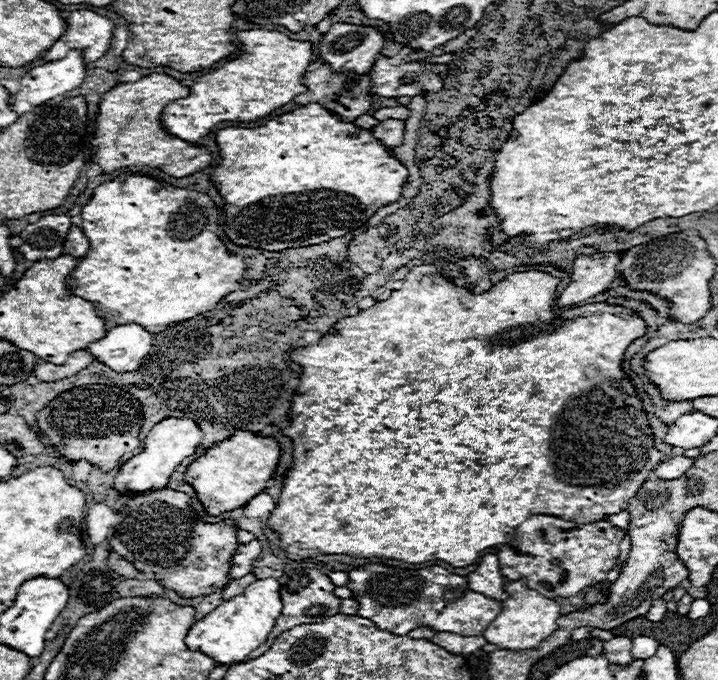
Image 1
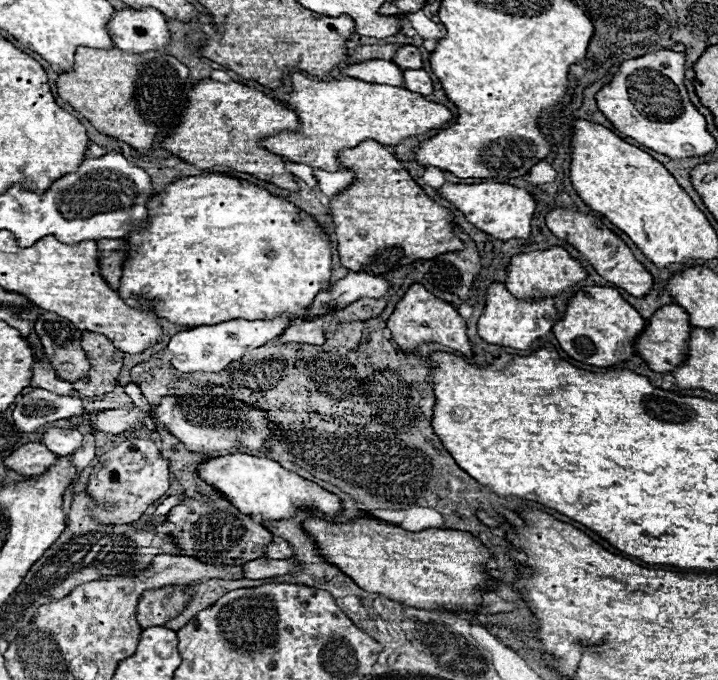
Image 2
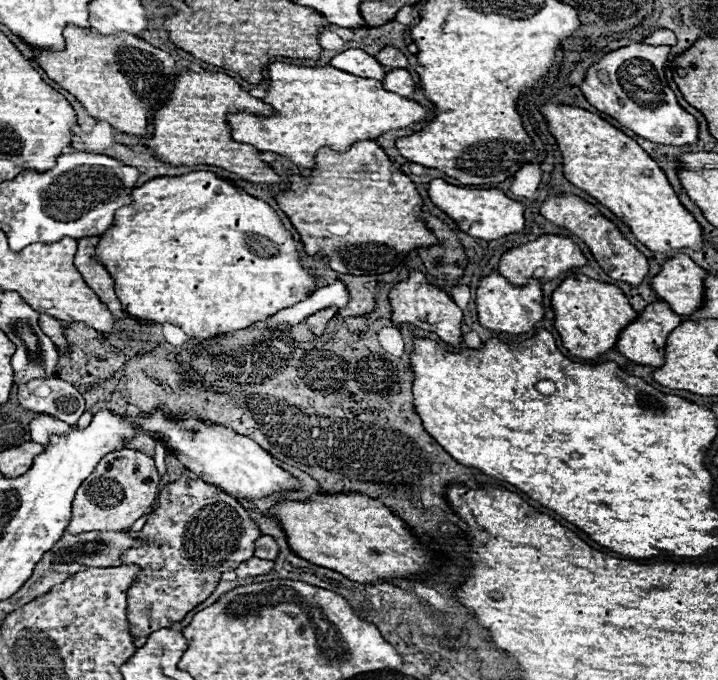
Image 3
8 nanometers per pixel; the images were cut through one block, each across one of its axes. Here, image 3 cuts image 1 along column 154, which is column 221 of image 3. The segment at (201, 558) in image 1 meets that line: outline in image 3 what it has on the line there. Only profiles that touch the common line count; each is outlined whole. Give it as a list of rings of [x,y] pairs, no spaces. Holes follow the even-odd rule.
[[[180,478],[160,490],[158,504],[152,508],[140,530],[140,546],[122,554],[122,564],[138,564],[140,574],[128,588],[128,628],[134,646],[146,644],[150,632],[170,628],[214,592],[222,572],[234,570],[242,560],[254,556],[254,542],[260,530],[248,512],[230,494],[206,484],[204,480]]]

